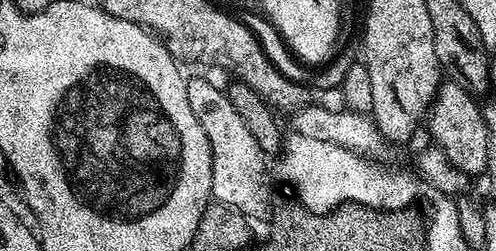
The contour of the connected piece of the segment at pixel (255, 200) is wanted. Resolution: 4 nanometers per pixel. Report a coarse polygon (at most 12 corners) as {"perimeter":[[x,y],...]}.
{"perimeter":[[189,77],[210,144],[212,198],[273,209],[269,159],[221,87]]}

